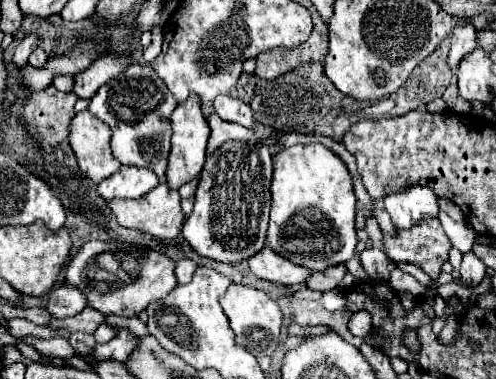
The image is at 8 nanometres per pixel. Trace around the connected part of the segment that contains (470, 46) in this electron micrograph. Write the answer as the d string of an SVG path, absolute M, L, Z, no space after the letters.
M462 26L462 28L456 28L452 32L452 48L448 52L448 66L454 70L458 68L460 60L470 54L474 48L478 48L478 42L476 42L476 32L472 26Z

